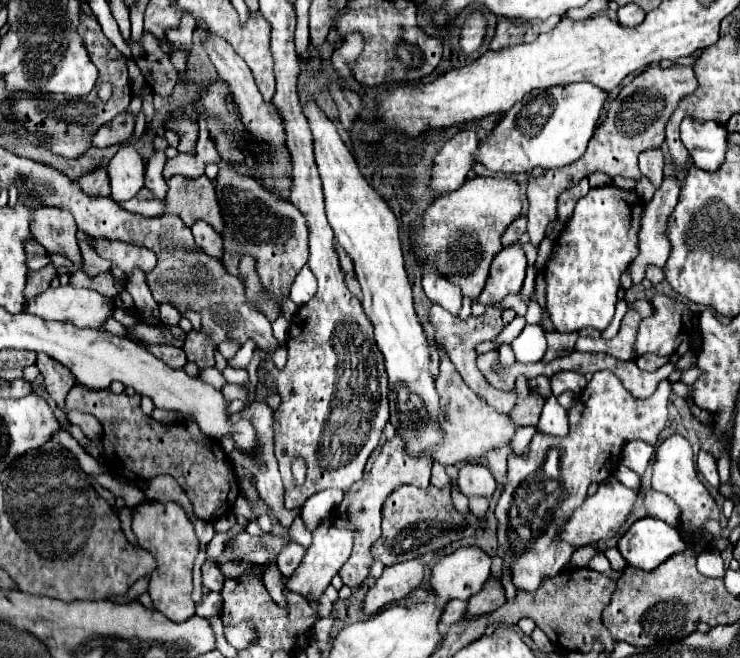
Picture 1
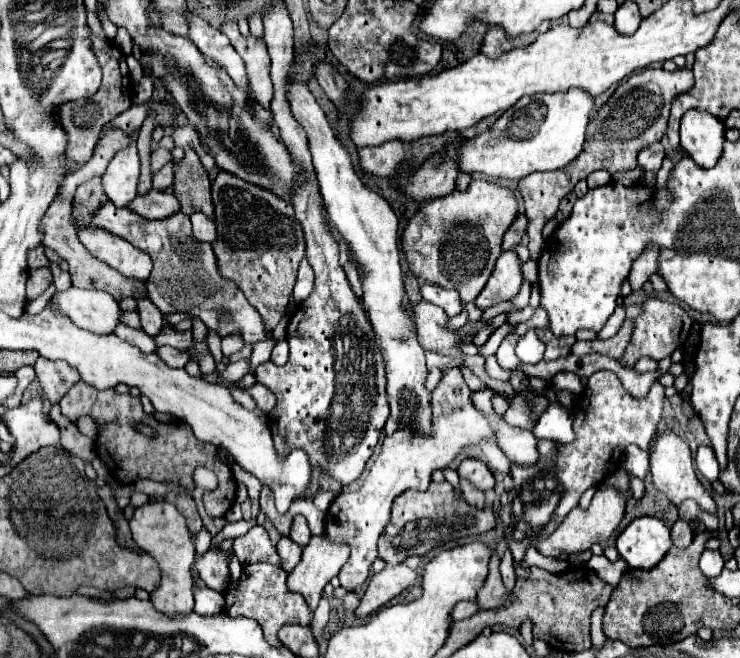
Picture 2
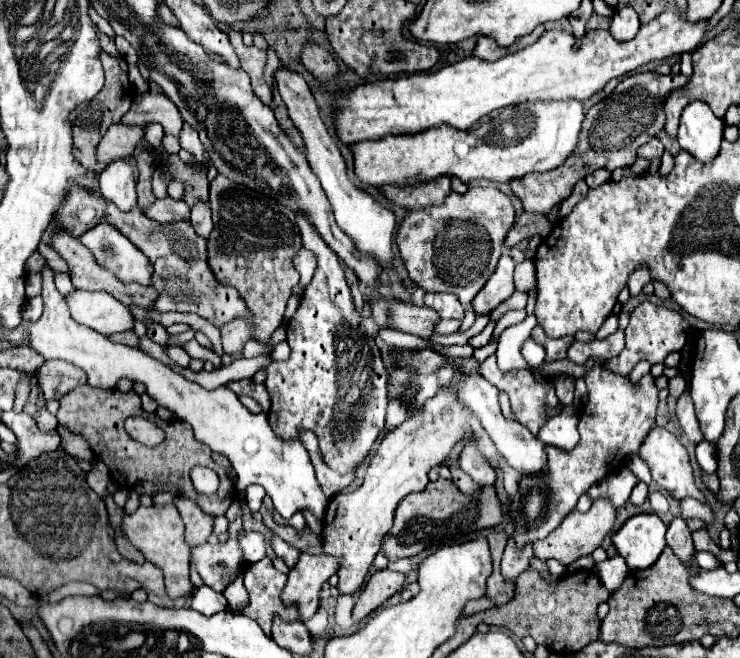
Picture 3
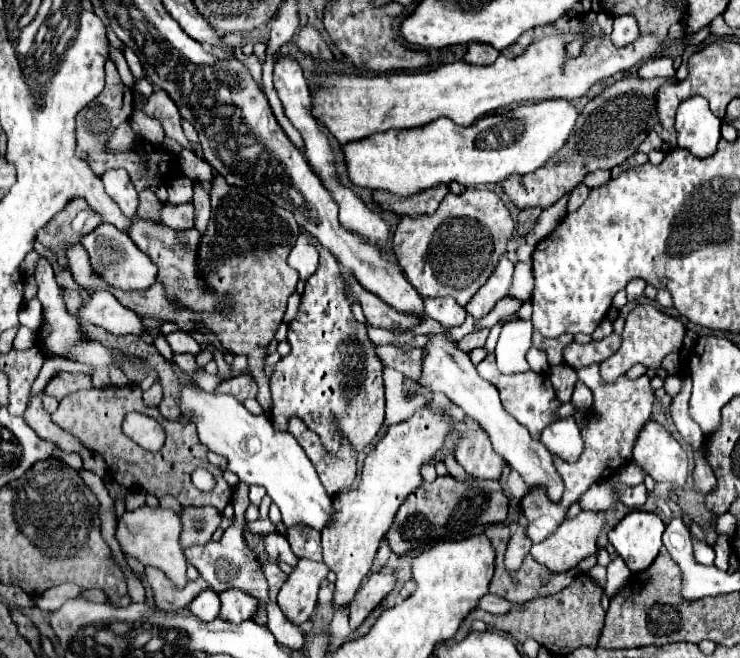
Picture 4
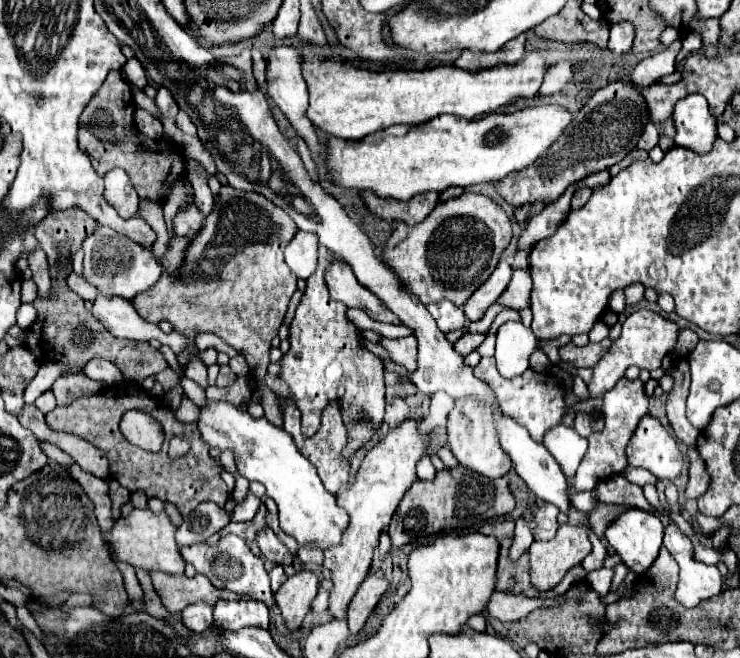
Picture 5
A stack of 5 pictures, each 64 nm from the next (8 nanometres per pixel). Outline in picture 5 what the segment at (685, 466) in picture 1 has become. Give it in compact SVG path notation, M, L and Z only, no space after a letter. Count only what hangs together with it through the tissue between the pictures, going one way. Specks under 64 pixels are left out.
M644 416L626 448L628 464L650 470L658 480L676 480L684 468L684 456L676 440L654 418Z

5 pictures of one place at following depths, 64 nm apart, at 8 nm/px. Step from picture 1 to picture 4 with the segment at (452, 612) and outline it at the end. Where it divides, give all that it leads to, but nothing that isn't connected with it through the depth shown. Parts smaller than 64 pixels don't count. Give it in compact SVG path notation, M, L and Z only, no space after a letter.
M486 594L480 602L478 602L478 608L480 610L486 610L490 614L506 614L514 604L500 598L500 596L494 596L494 594Z

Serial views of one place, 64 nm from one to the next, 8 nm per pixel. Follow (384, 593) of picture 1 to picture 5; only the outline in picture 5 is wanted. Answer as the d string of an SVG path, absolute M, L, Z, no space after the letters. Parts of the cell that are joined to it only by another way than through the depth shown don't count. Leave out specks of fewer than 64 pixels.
M376 574L368 576L360 584L358 592L354 594L354 598L348 606L348 626L350 626L352 634L356 634L364 626L366 618L370 616L370 612L374 610L374 606L382 598L382 594L388 590L388 586L390 586L390 582L384 576L378 578Z

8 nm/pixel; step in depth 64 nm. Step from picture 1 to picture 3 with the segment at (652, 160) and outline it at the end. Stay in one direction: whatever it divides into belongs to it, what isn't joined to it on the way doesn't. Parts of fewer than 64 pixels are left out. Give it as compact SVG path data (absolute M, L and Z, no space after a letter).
M652 138L648 144L644 144L644 146L638 148L638 158L644 158L644 160L652 162L652 160L660 160L662 152L664 152L662 142L658 138Z

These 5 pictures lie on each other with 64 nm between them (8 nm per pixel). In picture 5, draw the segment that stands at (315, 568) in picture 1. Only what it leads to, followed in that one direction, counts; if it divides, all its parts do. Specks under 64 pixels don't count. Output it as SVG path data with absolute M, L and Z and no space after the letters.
M302 564L302 568L294 576L290 576L274 594L274 600L282 610L282 616L288 628L300 630L304 616L312 610L318 584L320 584L320 578L316 570Z

